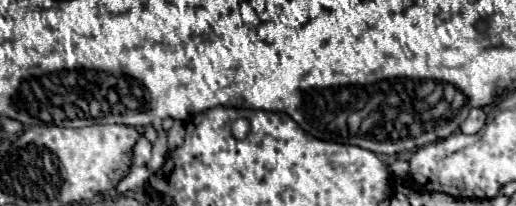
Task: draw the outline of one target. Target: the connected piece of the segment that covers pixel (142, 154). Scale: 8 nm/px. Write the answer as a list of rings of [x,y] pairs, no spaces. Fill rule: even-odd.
[[[141,136],[135,144],[135,150],[133,150],[133,162],[135,164],[147,164],[151,160],[151,142]]]

